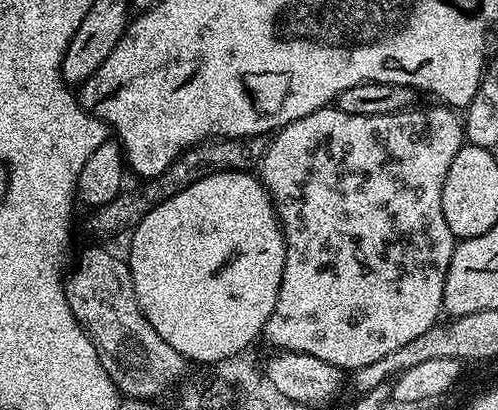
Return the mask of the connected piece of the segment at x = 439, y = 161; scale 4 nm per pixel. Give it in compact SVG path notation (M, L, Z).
M334 106L319 108L313 114L278 129L274 137L276 140L272 139L268 143L261 163L261 179L267 193L271 195L271 202L279 216L283 237L287 243L285 270L281 278L277 306L273 306L273 314L263 327L262 339L268 340L273 346L272 349L304 352L313 358L321 358L321 362L329 362L335 368L354 370L361 366L369 366L369 362L377 362L377 358L385 358L385 354L393 354L393 350L405 346L405 342L413 342L413 338L425 334L425 330L440 323L445 274L457 243L457 238L449 230L449 222L445 222L445 214L441 210L441 194L445 178L449 174L449 166L453 166L453 158L457 158L457 154L463 149L465 124L460 117L459 120L455 117L458 115L450 107L419 107L412 106L402 112L376 116L345 114Z

